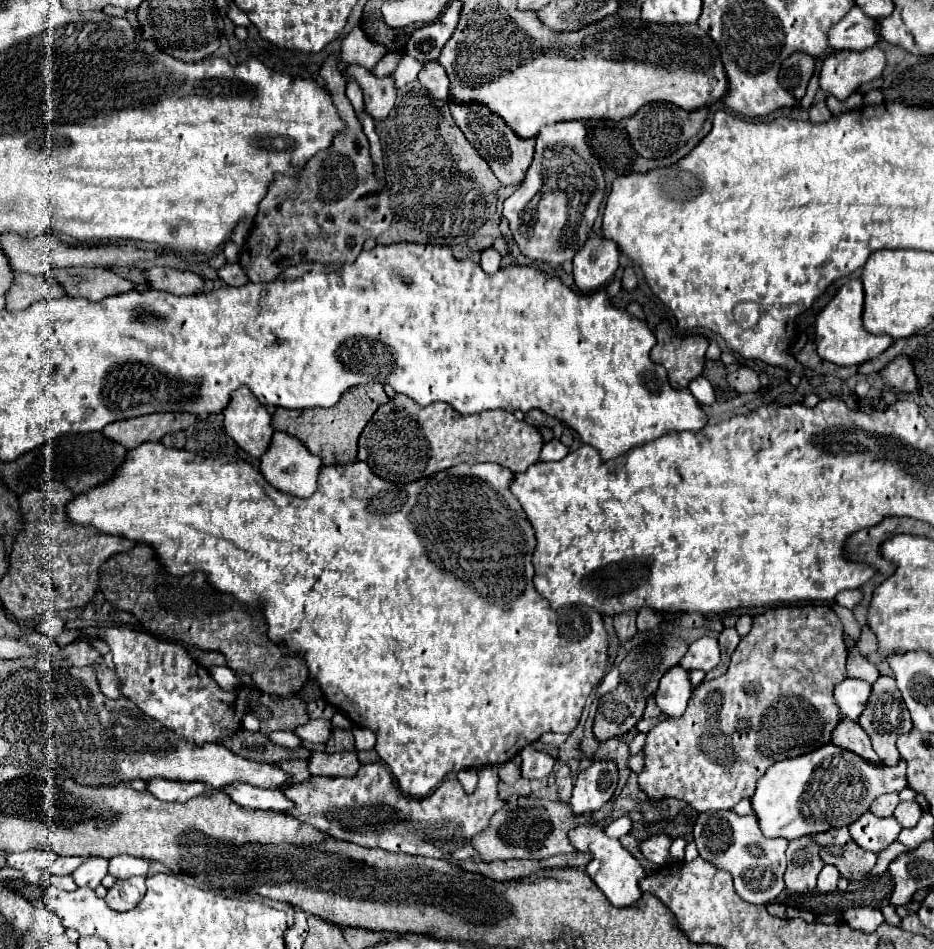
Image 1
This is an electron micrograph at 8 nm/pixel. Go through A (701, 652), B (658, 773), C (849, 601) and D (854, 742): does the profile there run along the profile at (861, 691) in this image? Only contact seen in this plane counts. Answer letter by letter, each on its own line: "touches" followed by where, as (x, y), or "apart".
A: apart
B: touches (833, 698)
C: apart
D: touches (849, 718)

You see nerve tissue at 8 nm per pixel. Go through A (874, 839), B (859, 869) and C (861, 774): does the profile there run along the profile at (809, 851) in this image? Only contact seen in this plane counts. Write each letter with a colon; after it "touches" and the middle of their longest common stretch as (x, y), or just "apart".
A: apart
B: touches (818, 849)
C: touches (799, 837)

